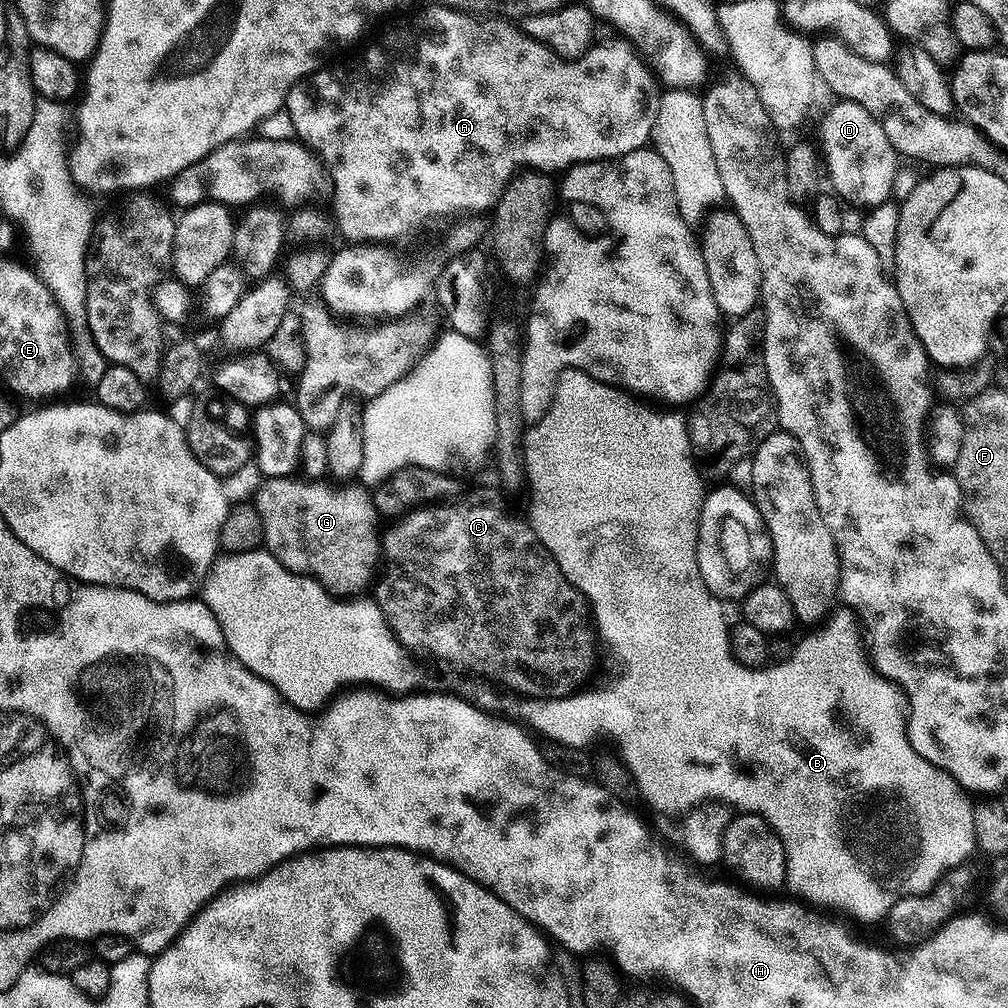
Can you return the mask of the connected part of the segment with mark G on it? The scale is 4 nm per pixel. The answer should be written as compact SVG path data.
M292 476L268 478L254 493L254 503L262 518L263 547L272 553L274 559L282 562L282 566L299 576L316 580L337 598L352 598L363 593L360 591L377 579L382 564L382 528L376 525L378 513L375 499L367 487L355 488L352 482L341 483L344 485L339 488L336 484L324 484L328 482L320 478L296 479Z

